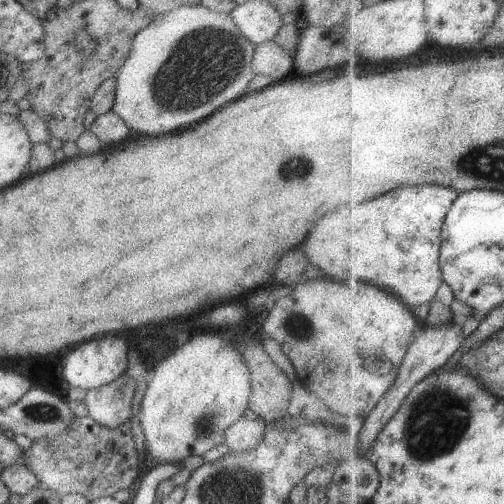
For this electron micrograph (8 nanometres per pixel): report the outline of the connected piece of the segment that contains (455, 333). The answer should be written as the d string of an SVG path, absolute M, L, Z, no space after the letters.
M457 318L456 322L452 325L444 325L443 327L425 325L423 327L425 333L411 344L411 351L407 354L407 358L403 362L398 380L394 383L391 390L384 395L379 406L367 418L364 428L359 432L359 458L362 456L368 457L376 440L378 440L378 437L382 434L386 426L388 426L392 418L398 414L400 408L404 406L405 400L409 397L412 389L426 377L429 377L434 371L446 367L446 364L450 362L450 358L460 350L462 342L466 339L462 338L463 322L460 318Z

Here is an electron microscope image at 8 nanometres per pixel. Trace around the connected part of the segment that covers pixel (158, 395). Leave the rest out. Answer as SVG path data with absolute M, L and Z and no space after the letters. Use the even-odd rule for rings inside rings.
M202 332L180 340L173 346L172 352L158 360L155 370L150 373L140 404L138 416L145 434L149 465L163 462L183 464L188 456L203 456L212 447L224 444L226 429L244 417L244 412L249 408L251 386L248 363L228 338Z

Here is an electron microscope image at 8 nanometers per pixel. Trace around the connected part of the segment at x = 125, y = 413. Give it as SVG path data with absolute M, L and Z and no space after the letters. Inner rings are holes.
M124 374L110 384L88 389L83 401L97 423L115 429L131 418L135 390L136 380Z

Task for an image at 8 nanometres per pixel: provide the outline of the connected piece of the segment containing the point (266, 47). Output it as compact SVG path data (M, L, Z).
M274 39L255 45L252 64L255 74L270 76L274 82L294 73L294 57Z

